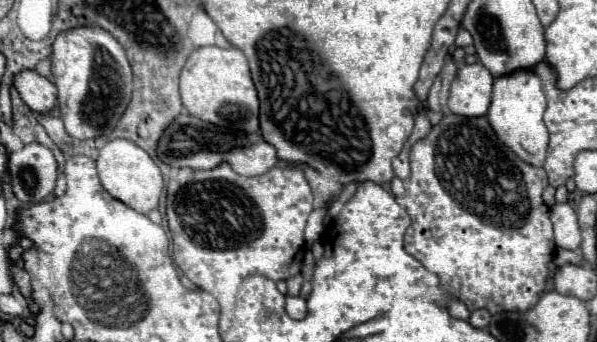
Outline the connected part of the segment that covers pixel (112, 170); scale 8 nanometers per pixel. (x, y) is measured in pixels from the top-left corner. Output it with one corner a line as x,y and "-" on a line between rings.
127,139
109,141
97,157
97,173
99,173
103,189
107,189
107,193
111,193
111,197
115,197
117,201
123,201
127,207
135,209
137,213
147,215
151,209
157,207
159,195
163,191
161,171
155,165
155,161
135,143
131,143

